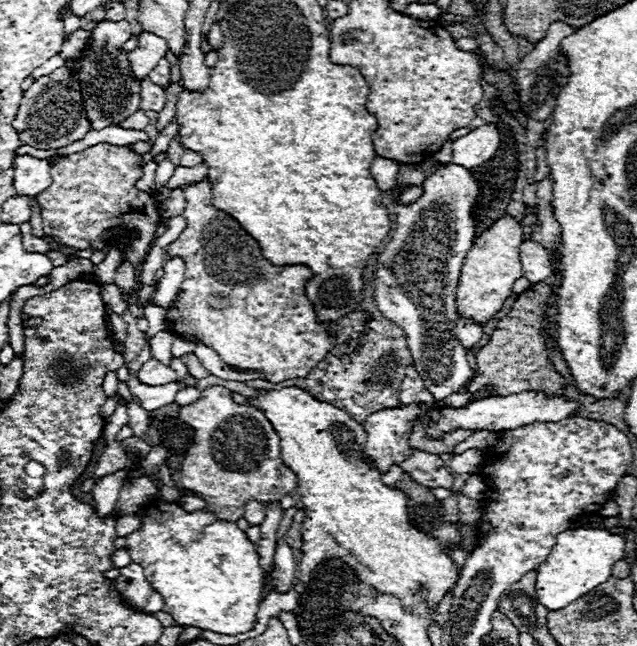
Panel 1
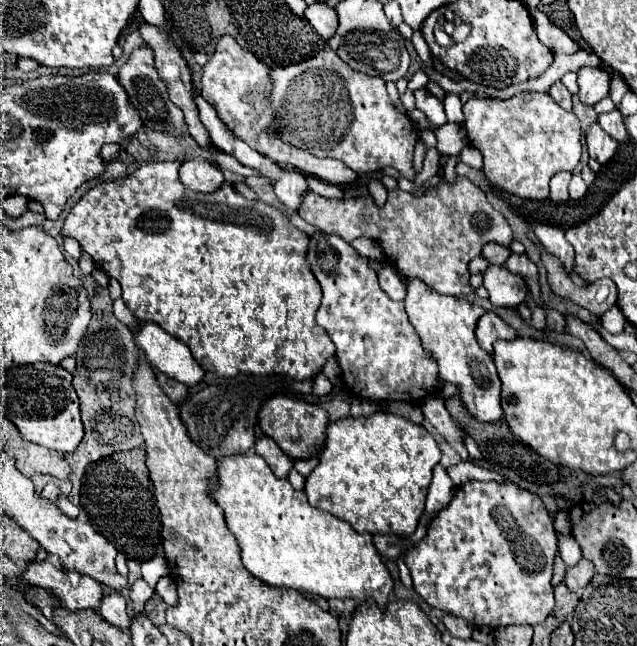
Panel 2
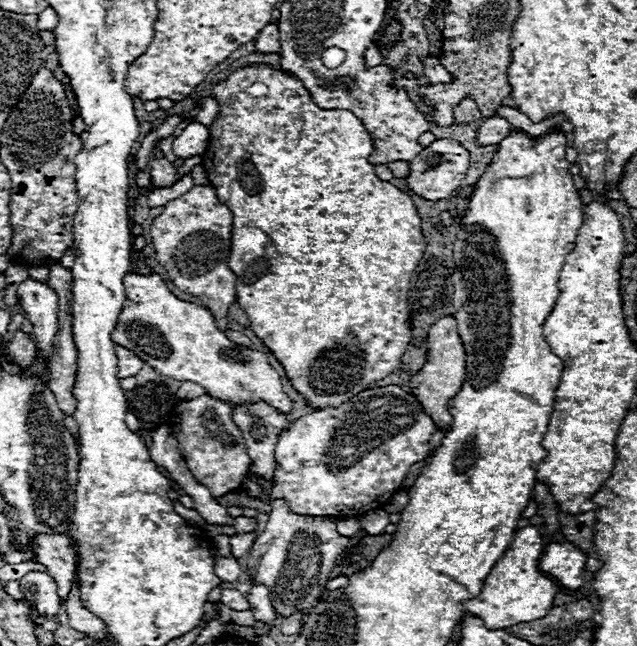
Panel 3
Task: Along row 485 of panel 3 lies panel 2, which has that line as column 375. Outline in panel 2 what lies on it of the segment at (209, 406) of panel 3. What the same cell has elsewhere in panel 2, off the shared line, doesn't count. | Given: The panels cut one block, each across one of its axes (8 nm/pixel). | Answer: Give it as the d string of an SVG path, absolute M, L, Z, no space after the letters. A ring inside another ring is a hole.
M456 176L454 182L442 178L438 186L428 188L422 196L390 190L384 206L378 206L372 196L338 200L306 190L298 214L318 230L338 234L346 242L360 236L376 240L400 274L406 278L420 278L428 286L450 296L474 294L468 264L482 252L484 244L496 242L510 246L512 242L512 230L506 218L494 210L486 194L464 176Z

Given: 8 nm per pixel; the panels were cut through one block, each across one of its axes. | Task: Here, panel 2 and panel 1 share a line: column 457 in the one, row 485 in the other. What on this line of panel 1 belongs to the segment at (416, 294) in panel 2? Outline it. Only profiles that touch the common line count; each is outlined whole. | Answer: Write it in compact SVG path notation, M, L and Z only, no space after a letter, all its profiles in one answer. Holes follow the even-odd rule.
M288 386L282 390L256 390L256 398L248 398L246 404L256 406L264 412L266 418L270 418L272 426L276 426L276 434L280 434L280 450L284 450L284 462L296 470L298 478L298 494L300 502L304 506L304 522L302 522L302 562L300 562L300 578L306 582L310 578L310 572L328 556L338 556L344 562L348 562L358 578L378 592L394 594L402 600L404 608L414 610L416 614L424 614L428 610L436 610L438 602L444 598L444 594L456 584L456 566L450 560L448 554L442 552L436 540L432 540L428 534L416 530L406 514L406 494L384 486L382 474L378 470L372 470L364 462L362 446L366 442L364 428L350 418L344 410L330 406L328 402L316 400L310 392ZM424 584L424 590L418 592L418 586Z

